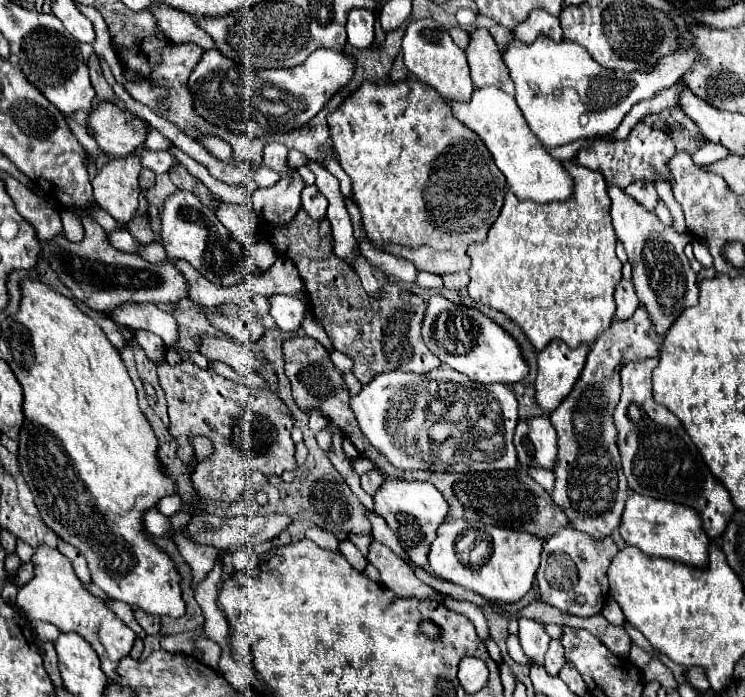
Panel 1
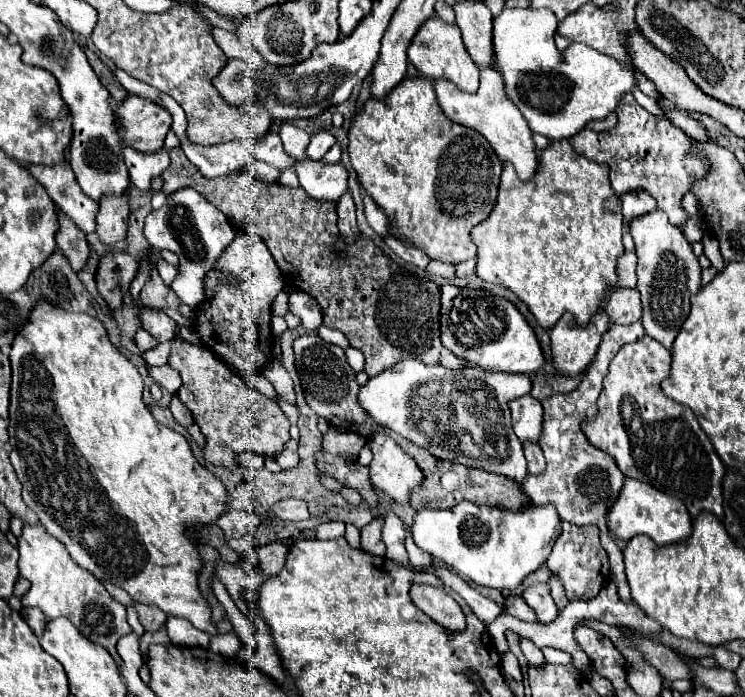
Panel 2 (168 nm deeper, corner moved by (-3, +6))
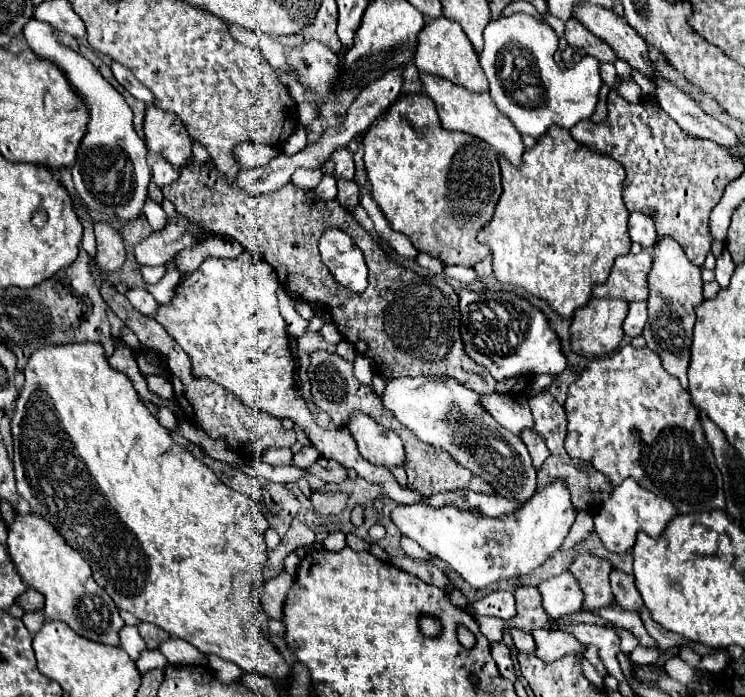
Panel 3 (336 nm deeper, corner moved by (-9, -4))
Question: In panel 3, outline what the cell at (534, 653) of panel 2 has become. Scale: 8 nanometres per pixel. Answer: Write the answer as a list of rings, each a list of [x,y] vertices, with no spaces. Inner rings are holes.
[[[509,628],[509,634],[513,636],[513,642],[515,642],[519,652],[533,652],[535,640],[533,640],[531,634],[527,634],[527,632],[519,630],[519,628]]]

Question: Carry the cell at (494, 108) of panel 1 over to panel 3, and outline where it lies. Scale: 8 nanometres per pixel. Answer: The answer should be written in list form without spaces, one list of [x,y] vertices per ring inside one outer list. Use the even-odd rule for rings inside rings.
[[[419,72],[419,78],[421,78],[425,94],[437,106],[437,114],[439,114],[439,120],[441,120],[443,128],[473,134],[473,136],[485,140],[487,144],[491,144],[495,148],[495,152],[503,154],[513,166],[521,164],[521,156],[525,152],[525,146],[521,142],[521,134],[515,130],[511,120],[503,112],[499,112],[499,108],[495,108],[495,102],[491,100],[489,92],[483,92],[483,94],[469,92],[463,86],[453,84],[451,80],[441,78],[441,76],[433,76],[433,74]]]

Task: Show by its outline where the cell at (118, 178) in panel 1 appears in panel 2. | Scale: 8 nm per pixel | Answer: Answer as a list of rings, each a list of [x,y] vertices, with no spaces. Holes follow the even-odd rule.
[[[129,192],[121,196],[101,198],[97,214],[97,234],[105,246],[115,246],[127,236],[127,222],[131,216],[129,198]]]

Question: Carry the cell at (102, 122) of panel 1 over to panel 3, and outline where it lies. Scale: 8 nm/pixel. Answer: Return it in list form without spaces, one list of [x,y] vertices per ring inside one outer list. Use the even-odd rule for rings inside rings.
[[[149,104],[145,110],[145,144],[149,152],[165,156],[175,168],[189,164],[193,140],[179,116]]]

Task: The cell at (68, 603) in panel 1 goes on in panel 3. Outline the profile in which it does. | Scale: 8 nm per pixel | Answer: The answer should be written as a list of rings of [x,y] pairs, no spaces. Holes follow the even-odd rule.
[[[15,512],[15,520],[7,526],[7,552],[27,586],[45,596],[45,618],[65,622],[83,638],[109,646],[119,644],[123,620],[115,602],[101,586],[95,584],[87,562],[63,540],[63,536],[59,536],[49,520],[35,512]]]

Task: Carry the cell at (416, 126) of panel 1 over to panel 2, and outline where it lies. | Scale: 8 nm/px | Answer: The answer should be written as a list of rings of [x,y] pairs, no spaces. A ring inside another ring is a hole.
[[[403,78],[383,100],[369,98],[349,128],[349,158],[359,176],[361,188],[391,220],[389,234],[401,242],[423,250],[431,260],[459,264],[477,256],[471,242],[471,228],[489,218],[499,192],[503,164],[489,142],[461,124],[449,120],[437,104],[437,94],[429,78]]]

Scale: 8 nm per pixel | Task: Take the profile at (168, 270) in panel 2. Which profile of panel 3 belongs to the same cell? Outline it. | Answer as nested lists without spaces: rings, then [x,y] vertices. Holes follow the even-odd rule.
[[[143,266],[141,268],[141,276],[145,282],[149,284],[155,284],[159,282],[159,278],[165,274],[165,266]]]

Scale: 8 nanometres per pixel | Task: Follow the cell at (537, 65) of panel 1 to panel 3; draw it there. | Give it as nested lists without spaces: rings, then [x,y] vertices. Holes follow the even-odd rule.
[[[515,12],[489,22],[483,30],[483,38],[485,46],[483,52],[479,52],[479,60],[491,84],[489,94],[497,108],[511,118],[519,134],[539,138],[553,124],[571,130],[579,120],[595,112],[597,94],[603,84],[599,60],[585,56],[573,68],[559,68],[553,60],[559,38],[549,24]]]

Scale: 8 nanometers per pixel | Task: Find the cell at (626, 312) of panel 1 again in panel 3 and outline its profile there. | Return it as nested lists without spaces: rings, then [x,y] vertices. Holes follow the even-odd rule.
[[[631,302],[629,304],[629,314],[623,322],[625,336],[641,336],[643,326],[647,322],[647,302]]]

